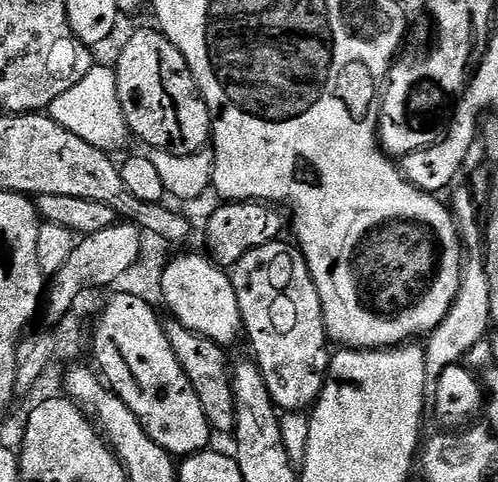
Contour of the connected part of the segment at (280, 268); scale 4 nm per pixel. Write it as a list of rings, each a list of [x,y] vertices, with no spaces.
[[[286,239],[269,241],[264,243],[264,247],[248,251],[248,255],[244,255],[232,266],[230,281],[234,285],[236,299],[240,303],[242,328],[245,336],[247,338],[250,336],[250,345],[255,353],[253,356],[268,387],[268,395],[279,410],[300,413],[309,410],[322,393],[322,388],[326,385],[332,349],[326,336],[320,295],[308,271],[308,263],[302,257],[302,250],[287,241]]]

